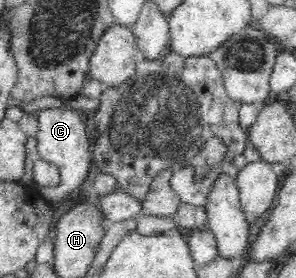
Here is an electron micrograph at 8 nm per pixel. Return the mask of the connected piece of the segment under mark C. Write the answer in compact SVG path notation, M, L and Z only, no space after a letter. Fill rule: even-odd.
M44 108L38 112L36 118L36 150L40 158L55 164L59 168L60 182L55 186L41 186L34 187L35 192L38 193L42 199L52 203L58 203L63 200L64 196L68 196L75 189L80 188L86 177L88 176L91 158L90 158L90 143L88 143L88 136L86 133L85 115L67 108Z

